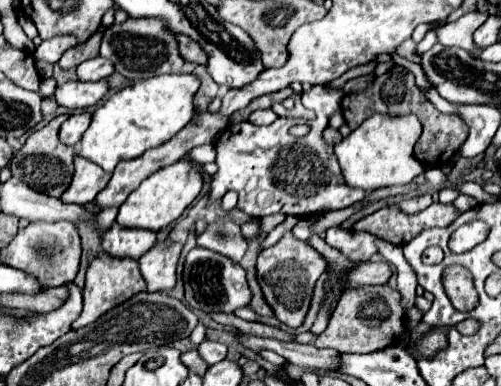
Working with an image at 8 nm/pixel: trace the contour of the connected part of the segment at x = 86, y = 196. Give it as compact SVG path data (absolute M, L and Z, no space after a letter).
M80 156L74 158L74 166L76 166L76 172L74 172L72 184L62 194L62 200L64 202L74 202L74 204L92 202L96 198L96 194L102 188L106 188L112 174L108 174L106 170L102 170L94 162L88 162L86 158L80 158Z

